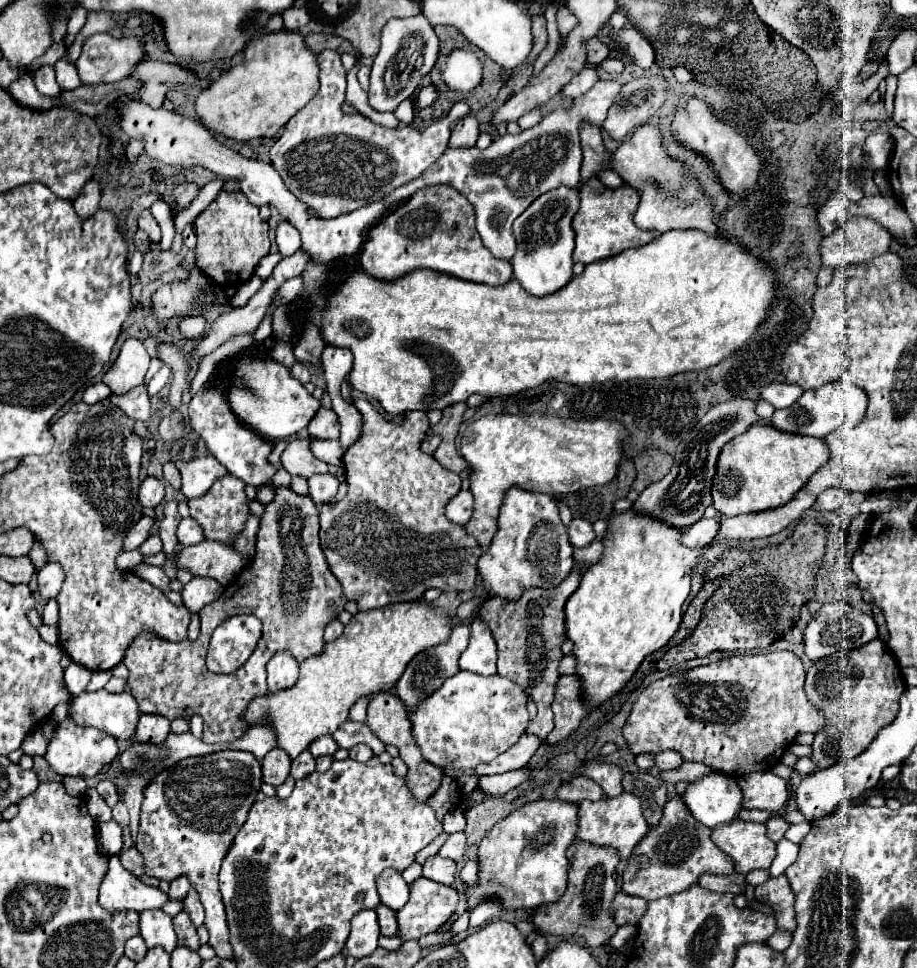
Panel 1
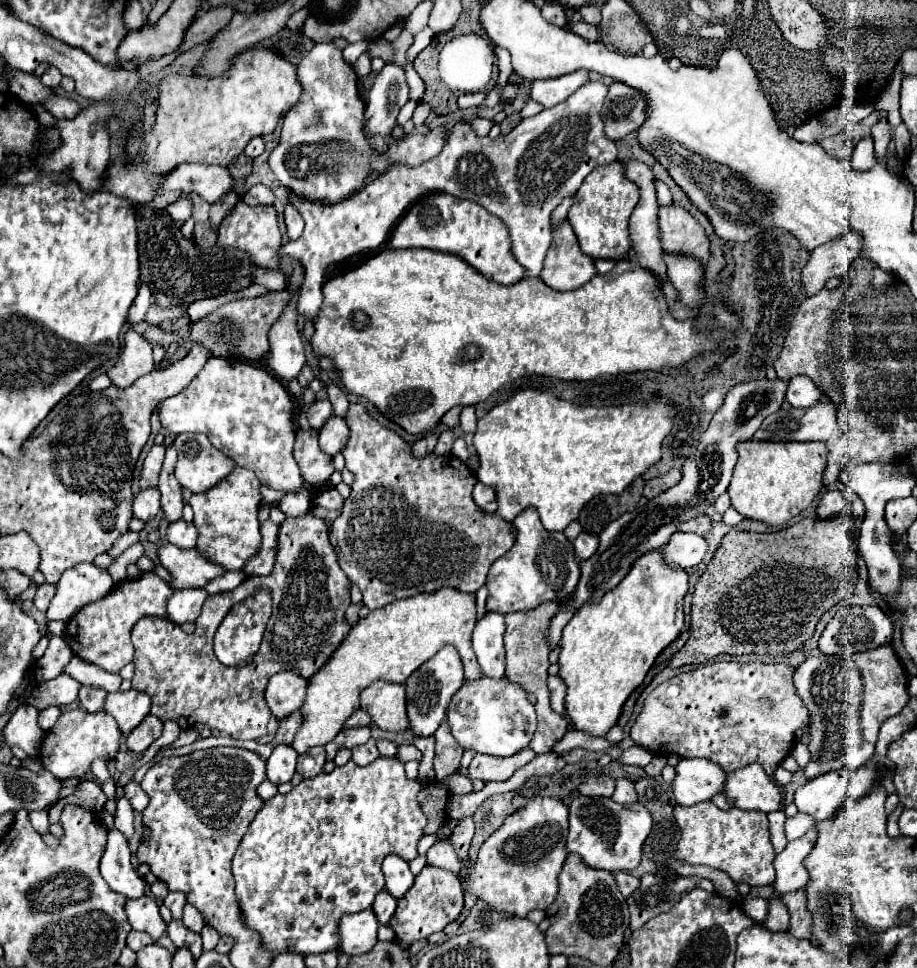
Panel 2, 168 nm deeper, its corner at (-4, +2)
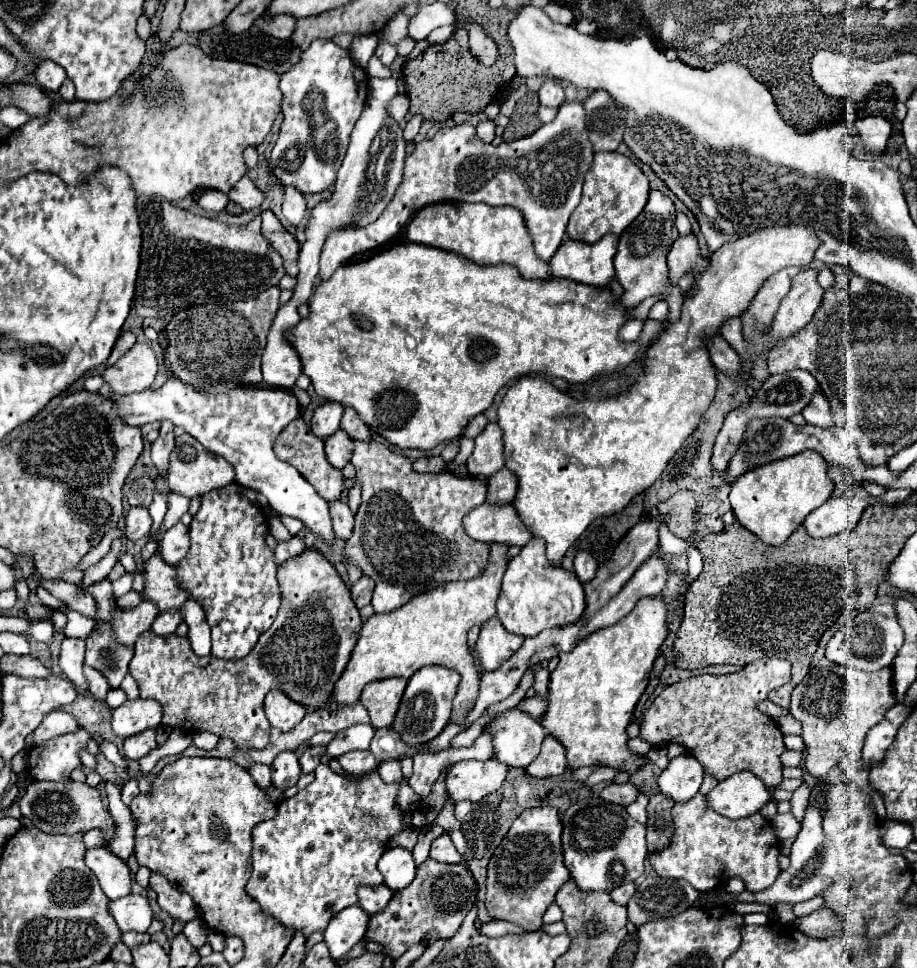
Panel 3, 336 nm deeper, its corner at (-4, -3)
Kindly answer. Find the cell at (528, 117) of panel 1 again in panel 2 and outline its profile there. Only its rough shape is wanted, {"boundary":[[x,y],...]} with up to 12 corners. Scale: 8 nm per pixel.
{"boundary":[[584,69],[532,81],[530,97],[544,109],[564,103],[590,81]]}

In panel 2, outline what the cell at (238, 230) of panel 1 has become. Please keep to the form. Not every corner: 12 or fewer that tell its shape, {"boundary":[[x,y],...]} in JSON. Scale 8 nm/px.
{"boundary":[[238,201],[216,245],[276,267],[280,231],[272,205]]}

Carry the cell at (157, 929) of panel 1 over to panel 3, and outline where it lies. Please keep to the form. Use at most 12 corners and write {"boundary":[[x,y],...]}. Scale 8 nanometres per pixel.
{"boundary":[[144,896],[108,902],[122,932],[146,932],[152,908]]}

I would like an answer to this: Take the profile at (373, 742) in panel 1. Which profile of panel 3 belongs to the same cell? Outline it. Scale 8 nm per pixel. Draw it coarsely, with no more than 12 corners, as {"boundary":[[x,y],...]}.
{"boundary":[[398,760],[380,764],[378,774],[384,782],[404,780]]}

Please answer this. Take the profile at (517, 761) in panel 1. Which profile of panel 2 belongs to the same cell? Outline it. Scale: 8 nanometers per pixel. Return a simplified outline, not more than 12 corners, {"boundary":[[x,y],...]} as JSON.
{"boundary":[[526,747],[512,757],[476,755],[470,779],[506,781],[536,757]]}

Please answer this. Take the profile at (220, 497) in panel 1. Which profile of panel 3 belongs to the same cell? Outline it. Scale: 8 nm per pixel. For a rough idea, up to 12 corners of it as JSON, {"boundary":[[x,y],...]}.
{"boundary":[[202,496],[176,582],[214,658],[244,658],[280,606],[264,514]]}

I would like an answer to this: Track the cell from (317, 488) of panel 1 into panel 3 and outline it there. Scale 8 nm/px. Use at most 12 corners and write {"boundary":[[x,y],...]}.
{"boundary":[[330,502],[334,532],[348,540],[354,528],[354,516],[346,502]]}

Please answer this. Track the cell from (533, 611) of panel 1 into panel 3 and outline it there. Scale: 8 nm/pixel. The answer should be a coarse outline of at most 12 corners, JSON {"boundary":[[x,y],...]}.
{"boundary":[[546,736],[538,758],[526,768],[532,778],[562,776],[564,746]]}

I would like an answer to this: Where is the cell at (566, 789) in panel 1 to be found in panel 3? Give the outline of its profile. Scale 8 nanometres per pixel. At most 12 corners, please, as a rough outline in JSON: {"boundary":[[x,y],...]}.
{"boundary":[[632,782],[610,784],[600,798],[628,806],[640,790]]}

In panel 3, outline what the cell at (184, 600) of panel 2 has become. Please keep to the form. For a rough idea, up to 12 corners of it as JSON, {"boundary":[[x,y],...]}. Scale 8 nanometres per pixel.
{"boundary":[[164,612],[150,630],[168,636],[182,622],[180,612]]}

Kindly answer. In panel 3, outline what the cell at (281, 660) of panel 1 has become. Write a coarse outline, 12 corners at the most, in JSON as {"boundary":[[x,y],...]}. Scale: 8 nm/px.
{"boundary":[[280,690],[264,700],[266,718],[290,732],[306,714]]}

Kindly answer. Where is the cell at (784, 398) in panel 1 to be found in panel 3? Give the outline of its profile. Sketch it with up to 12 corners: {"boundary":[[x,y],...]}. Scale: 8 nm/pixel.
{"boundary":[[816,394],[804,408],[812,426],[834,428],[834,414],[828,400]]}

